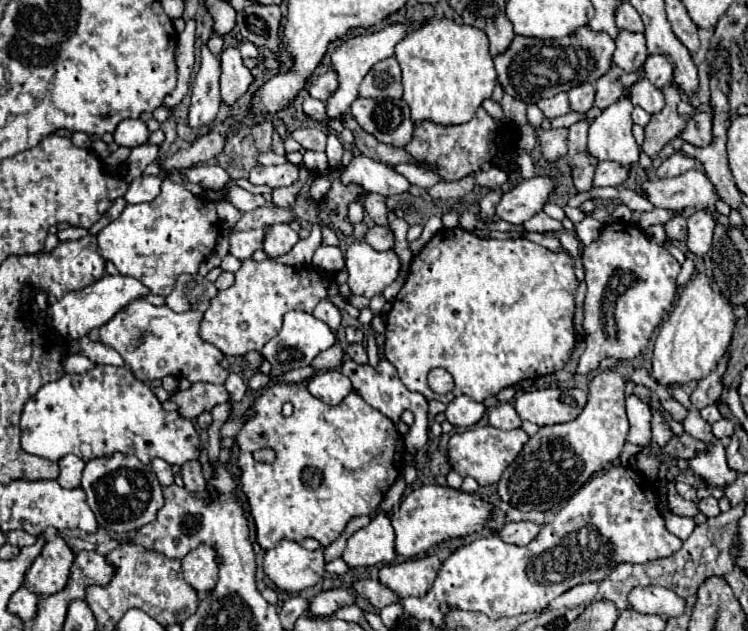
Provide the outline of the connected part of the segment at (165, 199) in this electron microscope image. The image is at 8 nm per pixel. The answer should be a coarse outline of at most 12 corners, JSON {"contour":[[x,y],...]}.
{"contour":[[163,179],[127,205],[99,253],[153,295],[195,275],[219,237],[215,203]]}

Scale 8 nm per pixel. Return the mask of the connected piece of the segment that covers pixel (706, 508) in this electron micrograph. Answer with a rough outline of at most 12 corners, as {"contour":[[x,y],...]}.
{"contour":[[715,497],[699,501],[699,511],[705,517],[717,517],[721,511]]}

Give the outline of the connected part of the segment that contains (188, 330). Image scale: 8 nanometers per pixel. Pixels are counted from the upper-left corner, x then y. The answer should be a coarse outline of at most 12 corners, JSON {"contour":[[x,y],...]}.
{"contour":[[139,297],[99,327],[139,381],[225,383],[201,311]]}

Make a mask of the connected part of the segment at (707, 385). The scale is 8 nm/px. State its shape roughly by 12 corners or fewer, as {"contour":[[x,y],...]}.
{"contour":[[731,353],[699,381],[691,393],[697,409],[713,405],[723,391],[723,375]]}

